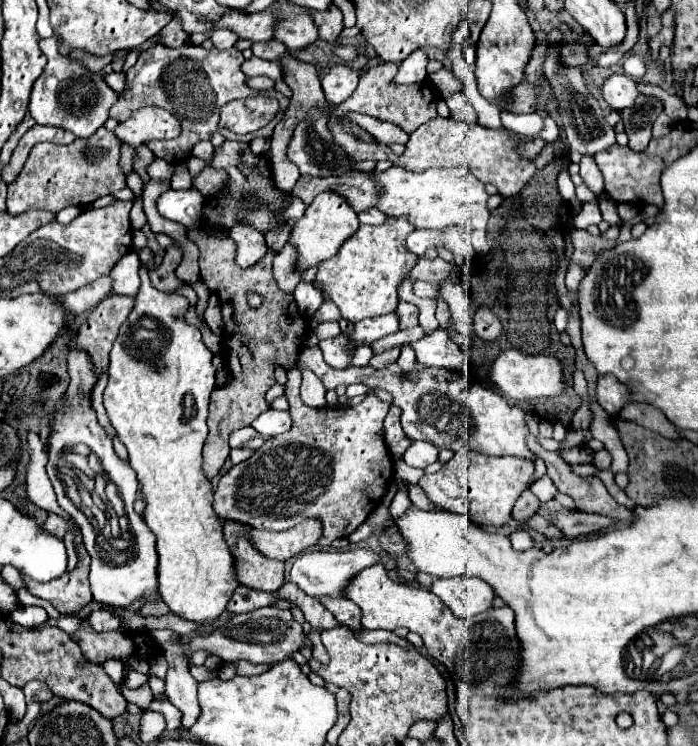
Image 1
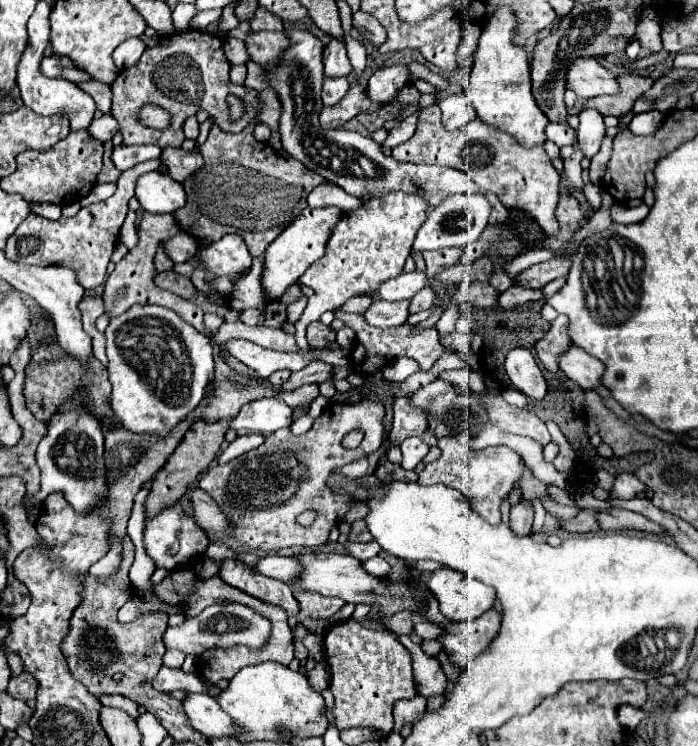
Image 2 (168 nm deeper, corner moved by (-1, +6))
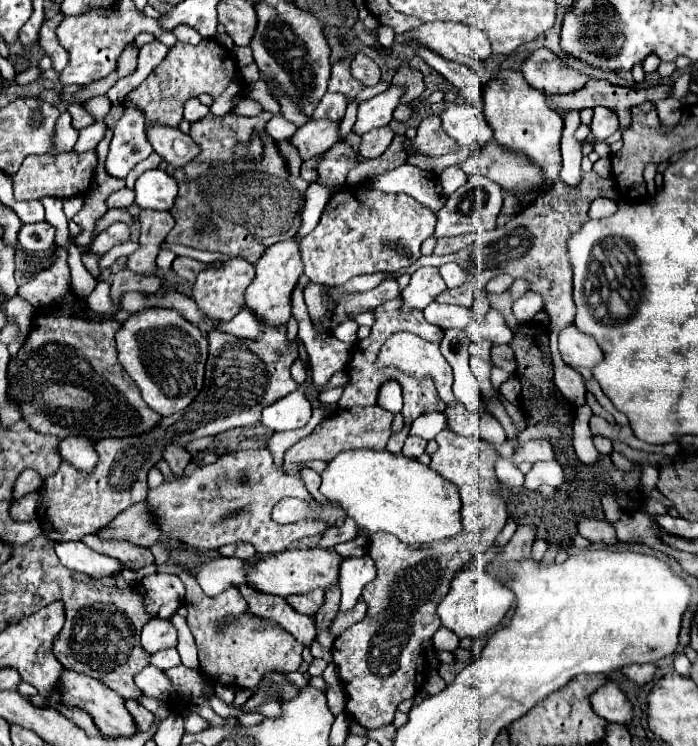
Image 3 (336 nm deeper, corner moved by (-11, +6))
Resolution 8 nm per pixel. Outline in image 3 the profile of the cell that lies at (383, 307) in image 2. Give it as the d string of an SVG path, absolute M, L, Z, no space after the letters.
M420 267L408 287L402 291L402 309L404 313L408 311L424 311L432 301L434 297L444 291L444 279L438 271L438 267Z

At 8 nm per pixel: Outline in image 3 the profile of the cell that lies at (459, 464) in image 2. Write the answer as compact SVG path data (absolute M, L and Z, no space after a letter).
M442 431L436 435L436 441L440 449L432 455L430 467L442 475L444 479L452 481L460 489L462 497L462 523L464 531L456 535L456 539L448 539L448 543L430 543L428 547L412 547L400 543L394 535L374 535L368 545L368 555L376 561L378 575L374 581L370 581L364 587L364 597L366 593L384 593L384 611L376 613L374 611L360 623L348 627L338 639L332 649L334 663L340 669L340 679L344 691L350 695L346 701L346 713L352 715L354 721L368 729L380 729L386 727L394 721L394 713L400 701L412 699L419 690L422 689L423 682L427 674L425 672L424 657L422 657L422 641L430 639L434 631L440 627L440 617L436 613L436 607L440 605L442 597L450 589L450 581L456 575L456 571L468 563L474 555L486 551L494 539L502 533L506 521L508 521L508 509L506 501L500 497L500 487L496 479L494 465L500 459L500 453L486 443L484 439L468 439L460 437L454 431Z

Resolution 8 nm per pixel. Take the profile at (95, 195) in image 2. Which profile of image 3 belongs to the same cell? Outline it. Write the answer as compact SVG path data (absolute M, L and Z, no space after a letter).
M120 189L120 191L114 191L108 199L106 199L106 207L112 209L112 207L130 207L134 203L134 191L130 189Z

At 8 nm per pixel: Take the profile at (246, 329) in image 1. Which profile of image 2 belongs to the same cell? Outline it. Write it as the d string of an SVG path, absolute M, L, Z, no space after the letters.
M226 419L224 423L222 421L218 421L218 423L200 423L200 421L194 423L194 427L184 435L182 443L176 447L176 451L168 457L162 471L158 471L158 475L154 477L154 485L152 485L150 495L146 497L146 503L144 503L146 521L152 519L154 515L158 515L164 507L170 507L178 499L182 499L188 485L194 483L198 479L198 475L216 459L220 445L224 441L224 431L226 431L228 423L230 423L230 419Z

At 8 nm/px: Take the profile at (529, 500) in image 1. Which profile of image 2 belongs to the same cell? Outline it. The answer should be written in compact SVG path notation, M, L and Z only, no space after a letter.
M518 503L512 505L510 509L510 529L514 535L530 535L530 527L532 527L532 517L534 517L534 509L530 505Z

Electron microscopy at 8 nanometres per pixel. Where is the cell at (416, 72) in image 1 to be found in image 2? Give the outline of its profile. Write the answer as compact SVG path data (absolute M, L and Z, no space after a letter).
M398 63L376 71L368 81L366 93L368 93L368 99L372 99L372 103L384 107L396 97L396 93L406 83L408 83L408 67Z

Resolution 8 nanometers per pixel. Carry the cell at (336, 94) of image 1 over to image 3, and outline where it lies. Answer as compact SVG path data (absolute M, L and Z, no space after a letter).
M326 93L314 111L314 119L320 119L320 117L342 119L346 113L346 105L348 105L348 101L342 93Z

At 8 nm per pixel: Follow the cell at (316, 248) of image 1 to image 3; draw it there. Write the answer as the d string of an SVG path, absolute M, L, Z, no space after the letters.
M292 237L280 243L274 243L264 251L264 255L256 261L256 277L248 287L246 305L260 315L266 325L284 327L292 315L292 291L298 283L298 277L304 273L304 263L300 255L300 239Z

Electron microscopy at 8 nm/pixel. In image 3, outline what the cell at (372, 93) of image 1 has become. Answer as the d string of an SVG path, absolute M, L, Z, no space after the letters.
M310 119L294 133L290 141L292 145L298 147L300 157L306 161L328 151L328 147L332 147L332 143L336 143L338 139L340 139L340 121Z

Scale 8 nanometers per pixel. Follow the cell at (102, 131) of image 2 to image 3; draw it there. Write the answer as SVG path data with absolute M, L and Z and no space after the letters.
M96 121L96 123L88 125L86 129L82 129L80 131L80 139L74 145L74 151L82 153L82 151L88 151L88 149L96 149L96 145L104 139L106 129L108 129L108 125L104 121Z

